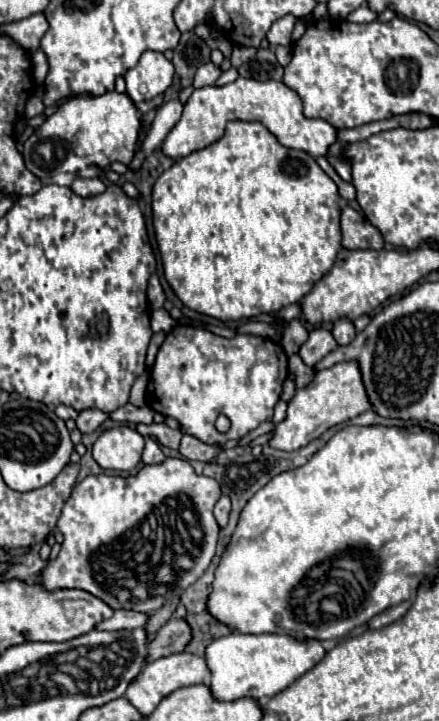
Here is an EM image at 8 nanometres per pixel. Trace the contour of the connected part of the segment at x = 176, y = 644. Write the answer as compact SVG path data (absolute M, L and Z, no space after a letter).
M171 618L155 636L153 642L149 642L149 658L147 660L159 660L163 656L179 654L183 648L191 642L191 626L183 618Z

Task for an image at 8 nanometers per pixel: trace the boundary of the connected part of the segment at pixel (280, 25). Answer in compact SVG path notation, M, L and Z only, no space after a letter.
M283 16L271 26L271 30L267 32L267 40L273 46L291 46L291 32L295 22L297 22L295 16Z

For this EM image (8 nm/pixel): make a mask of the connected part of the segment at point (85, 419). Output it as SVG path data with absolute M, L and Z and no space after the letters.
M83 410L77 418L77 428L81 434L91 434L95 432L103 422L107 420L107 414L101 410Z

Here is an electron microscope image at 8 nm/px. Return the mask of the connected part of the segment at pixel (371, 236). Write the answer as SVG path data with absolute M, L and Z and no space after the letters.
M351 206L341 210L341 230L343 248L347 250L383 250L381 232Z

